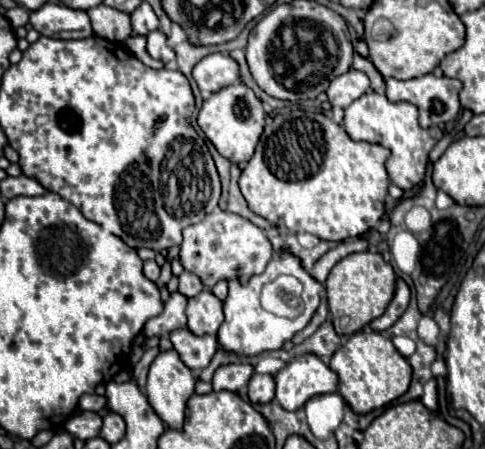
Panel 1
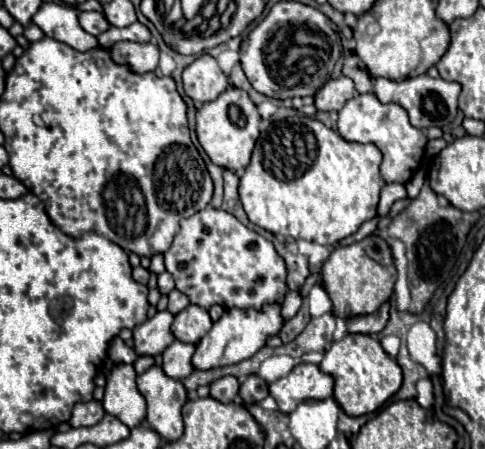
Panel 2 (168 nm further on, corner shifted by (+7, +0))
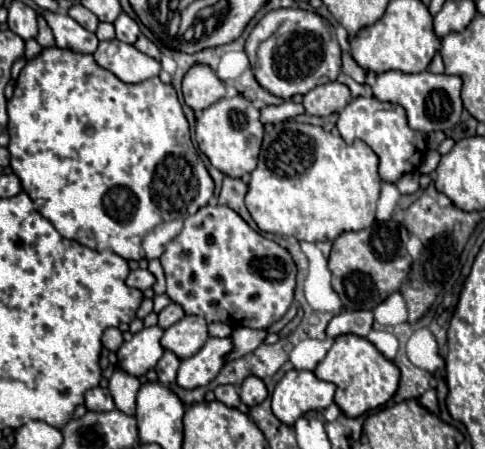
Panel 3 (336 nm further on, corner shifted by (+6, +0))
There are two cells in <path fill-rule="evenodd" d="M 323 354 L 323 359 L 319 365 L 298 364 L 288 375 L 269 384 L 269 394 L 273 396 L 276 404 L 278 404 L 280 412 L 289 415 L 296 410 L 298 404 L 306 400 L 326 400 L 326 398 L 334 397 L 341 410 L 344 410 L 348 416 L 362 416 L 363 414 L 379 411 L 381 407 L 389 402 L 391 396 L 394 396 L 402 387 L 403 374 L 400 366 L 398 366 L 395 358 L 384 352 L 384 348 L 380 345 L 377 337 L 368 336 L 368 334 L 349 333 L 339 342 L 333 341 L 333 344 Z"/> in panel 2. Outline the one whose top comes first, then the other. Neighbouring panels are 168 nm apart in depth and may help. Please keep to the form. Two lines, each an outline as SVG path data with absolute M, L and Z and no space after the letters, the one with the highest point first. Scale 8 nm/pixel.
M349 333L323 352L320 371L334 379L333 397L348 416L379 411L402 387L403 374L395 358L384 352L377 337Z
M298 364L288 375L269 384L280 412L291 414L306 400L326 400L333 397L334 379L320 371L317 364Z

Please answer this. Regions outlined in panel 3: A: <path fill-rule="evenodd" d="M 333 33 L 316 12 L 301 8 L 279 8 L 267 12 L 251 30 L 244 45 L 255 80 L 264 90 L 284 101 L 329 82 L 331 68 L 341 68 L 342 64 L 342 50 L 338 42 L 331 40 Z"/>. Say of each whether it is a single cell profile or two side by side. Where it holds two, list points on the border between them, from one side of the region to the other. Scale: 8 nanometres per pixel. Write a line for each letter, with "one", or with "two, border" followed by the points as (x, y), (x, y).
A: one

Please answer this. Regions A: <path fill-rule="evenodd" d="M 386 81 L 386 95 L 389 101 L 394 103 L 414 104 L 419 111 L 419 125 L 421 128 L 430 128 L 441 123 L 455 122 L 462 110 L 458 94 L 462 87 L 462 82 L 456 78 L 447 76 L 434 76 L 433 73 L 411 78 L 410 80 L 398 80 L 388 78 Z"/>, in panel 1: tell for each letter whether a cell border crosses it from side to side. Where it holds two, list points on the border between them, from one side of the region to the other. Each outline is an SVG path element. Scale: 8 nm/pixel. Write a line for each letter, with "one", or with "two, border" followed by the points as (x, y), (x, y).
A: one

